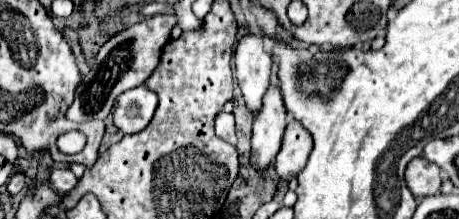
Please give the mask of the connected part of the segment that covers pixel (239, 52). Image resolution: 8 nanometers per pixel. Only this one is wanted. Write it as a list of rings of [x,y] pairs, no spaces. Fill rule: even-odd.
[[[247,33],[235,49],[237,81],[243,93],[245,105],[251,113],[259,113],[261,99],[269,89],[271,55],[263,47],[263,35]]]

